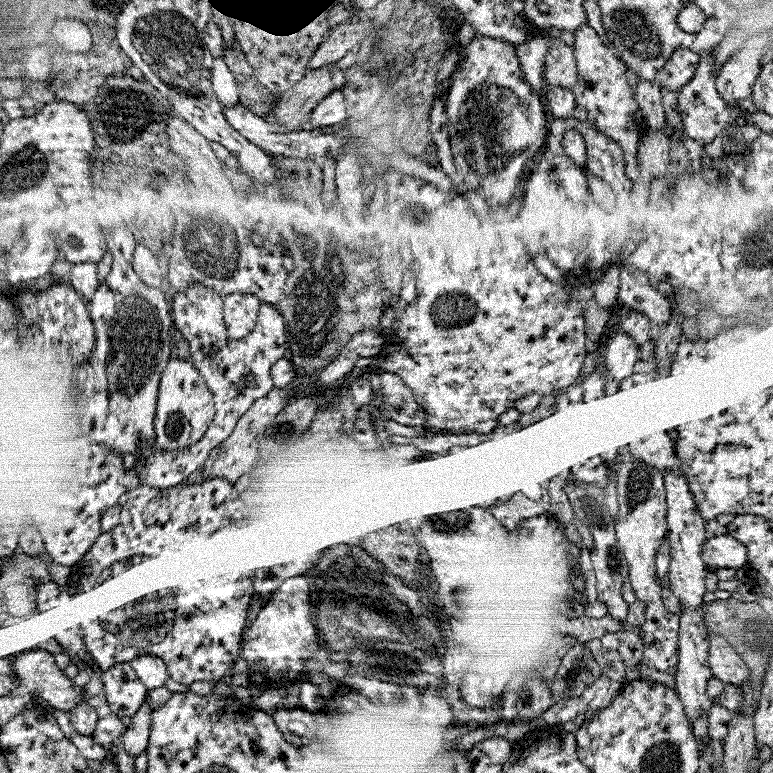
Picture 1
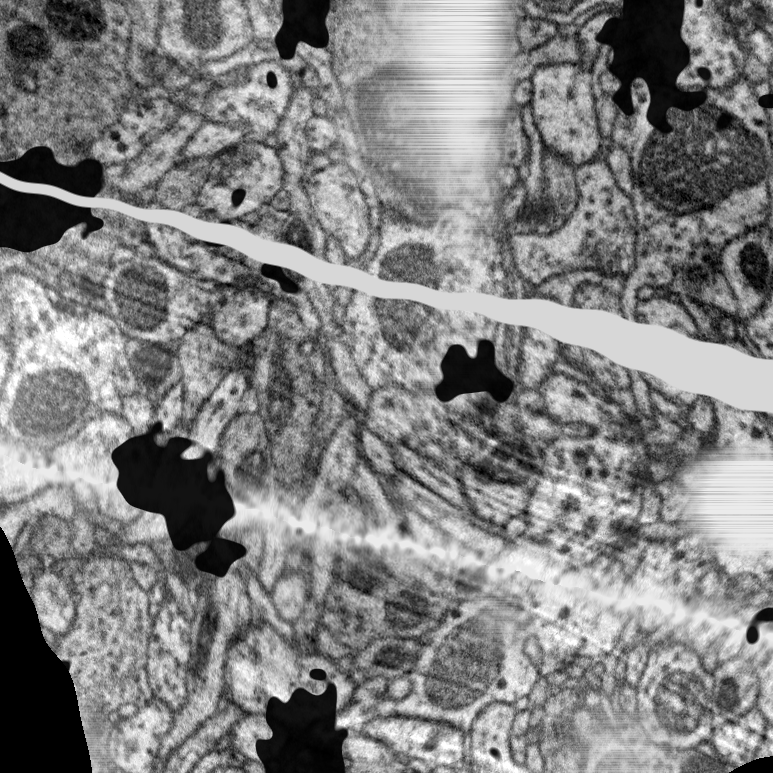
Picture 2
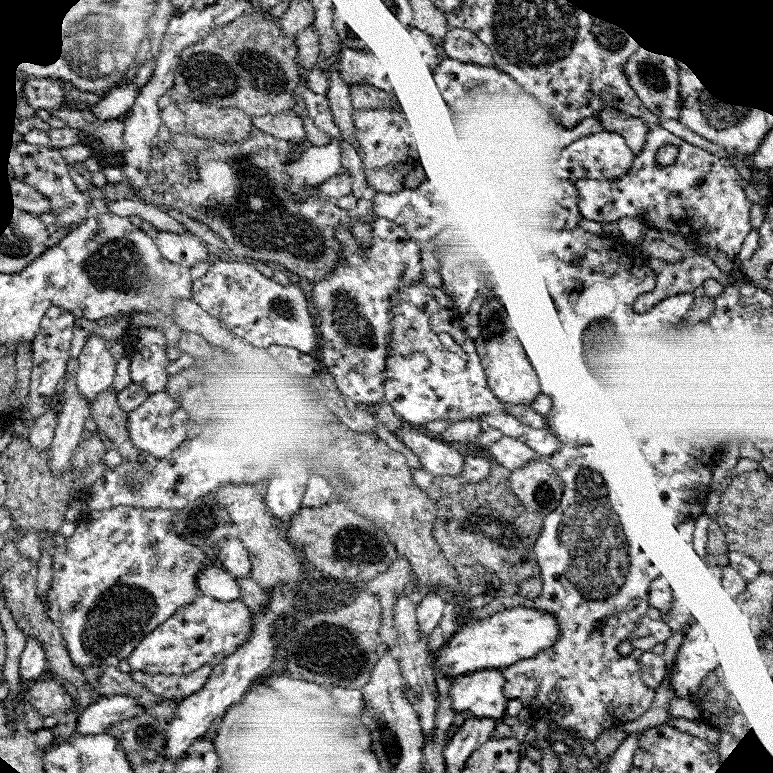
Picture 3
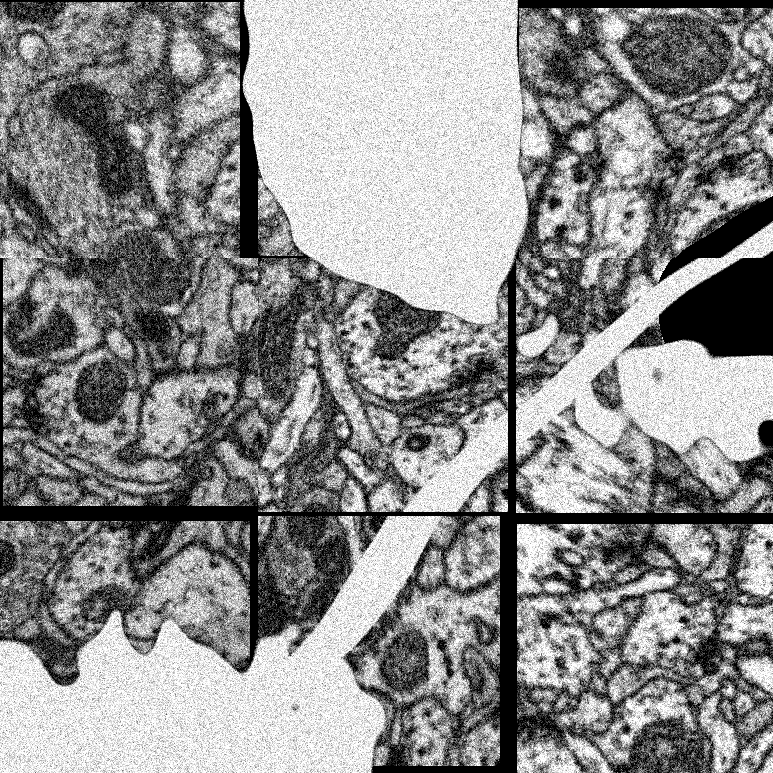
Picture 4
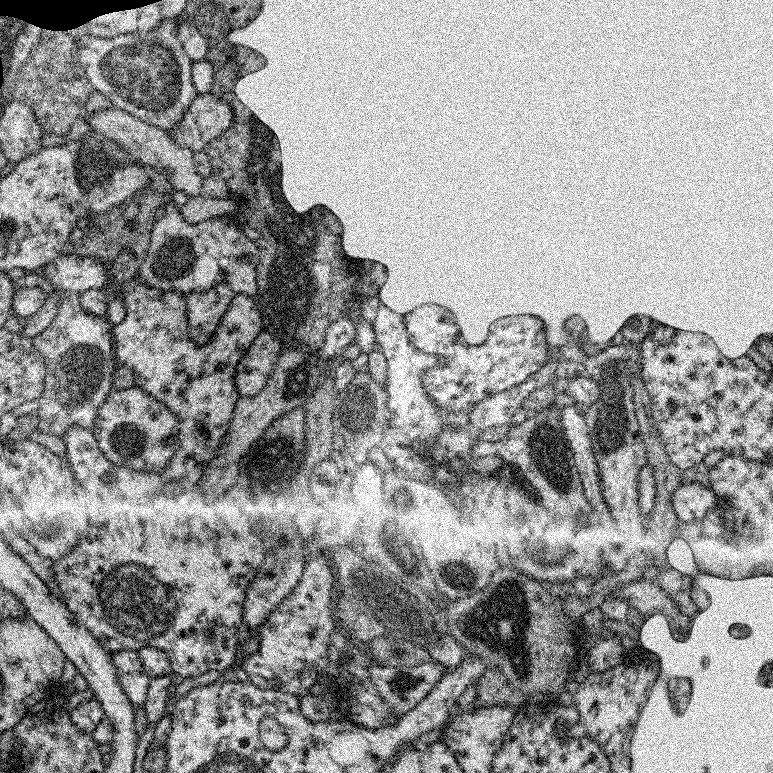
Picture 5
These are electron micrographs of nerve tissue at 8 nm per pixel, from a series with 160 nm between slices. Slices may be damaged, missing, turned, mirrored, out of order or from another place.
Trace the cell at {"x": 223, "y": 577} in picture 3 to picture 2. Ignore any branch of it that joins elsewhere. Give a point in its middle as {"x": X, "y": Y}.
{"x": 142, "y": 413}

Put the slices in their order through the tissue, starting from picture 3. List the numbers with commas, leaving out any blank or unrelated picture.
3, 2, 4, 1, 5

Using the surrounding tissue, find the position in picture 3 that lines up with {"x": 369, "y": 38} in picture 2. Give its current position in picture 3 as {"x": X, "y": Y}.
{"x": 135, "y": 146}

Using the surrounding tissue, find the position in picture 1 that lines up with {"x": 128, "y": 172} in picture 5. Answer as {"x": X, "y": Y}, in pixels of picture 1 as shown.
{"x": 148, "y": 140}

